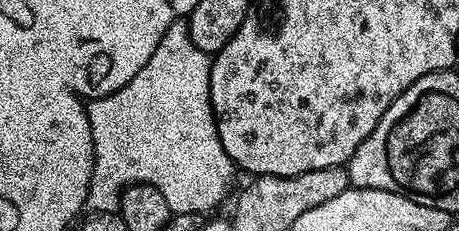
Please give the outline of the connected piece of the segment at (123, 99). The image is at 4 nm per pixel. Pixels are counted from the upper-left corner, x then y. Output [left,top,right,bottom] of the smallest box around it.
[87,20,235,214]

